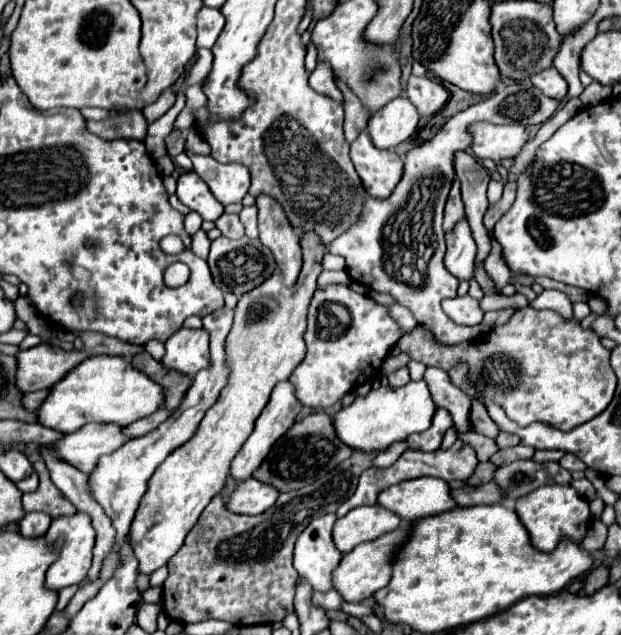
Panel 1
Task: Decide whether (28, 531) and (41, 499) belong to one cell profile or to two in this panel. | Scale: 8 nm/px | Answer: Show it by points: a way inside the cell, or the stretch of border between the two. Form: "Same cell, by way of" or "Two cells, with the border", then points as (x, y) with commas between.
Two cells, with the border (24, 512), (44, 511), (45, 513), (49, 513), (52, 519)

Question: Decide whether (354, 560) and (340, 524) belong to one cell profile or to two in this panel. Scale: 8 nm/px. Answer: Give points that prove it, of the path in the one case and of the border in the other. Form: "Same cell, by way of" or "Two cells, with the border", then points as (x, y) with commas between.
Two cells, with the border (343, 554), (349, 553), (349, 551), (352, 551), (360, 544), (374, 541), (385, 535), (385, 533), (396, 531), (402, 524)

